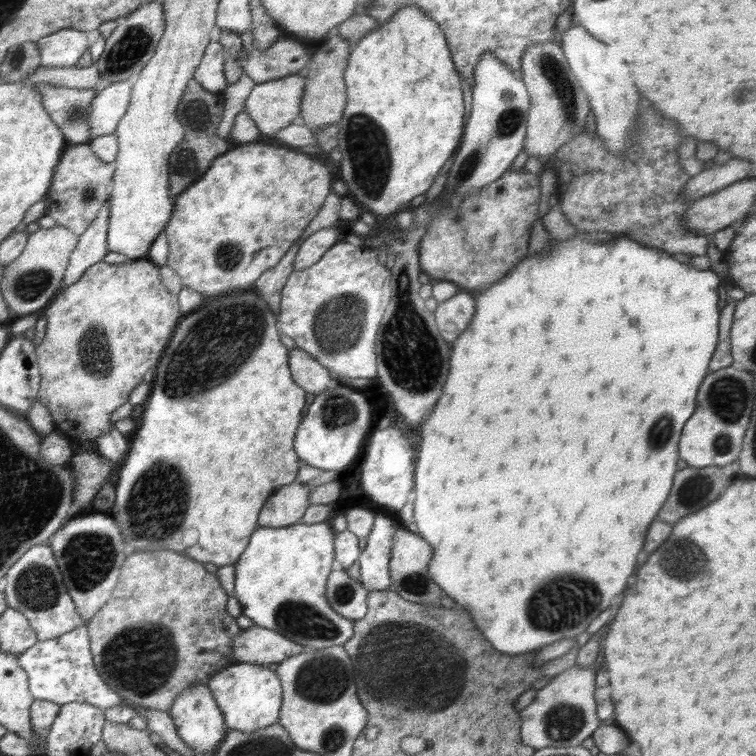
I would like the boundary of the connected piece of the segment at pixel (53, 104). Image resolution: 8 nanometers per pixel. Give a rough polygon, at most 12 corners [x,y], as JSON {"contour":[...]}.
{"contour":[[32,83],[73,145],[89,142],[98,88]]}

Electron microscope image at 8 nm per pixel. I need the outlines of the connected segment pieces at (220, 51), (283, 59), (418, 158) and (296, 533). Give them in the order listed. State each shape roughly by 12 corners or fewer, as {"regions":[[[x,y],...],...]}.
{"regions":[[[210,42],[193,78],[208,92],[229,86],[223,68],[230,55]],[[282,34],[265,52],[236,56],[255,82],[300,72],[311,56]],[[402,6],[344,72],[340,178],[410,209],[464,132],[438,22]],[[329,520],[257,528],[235,562],[242,616],[309,649],[348,642],[326,600]]]}

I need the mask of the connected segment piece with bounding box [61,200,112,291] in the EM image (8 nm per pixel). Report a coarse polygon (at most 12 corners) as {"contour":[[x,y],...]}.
{"contour":[[107,200],[80,235],[62,291],[109,253]]}

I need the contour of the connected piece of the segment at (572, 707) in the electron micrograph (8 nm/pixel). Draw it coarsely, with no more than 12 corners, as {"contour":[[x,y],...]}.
{"contour":[[572,666],[519,711],[536,750],[578,746],[602,724],[597,670]]}

